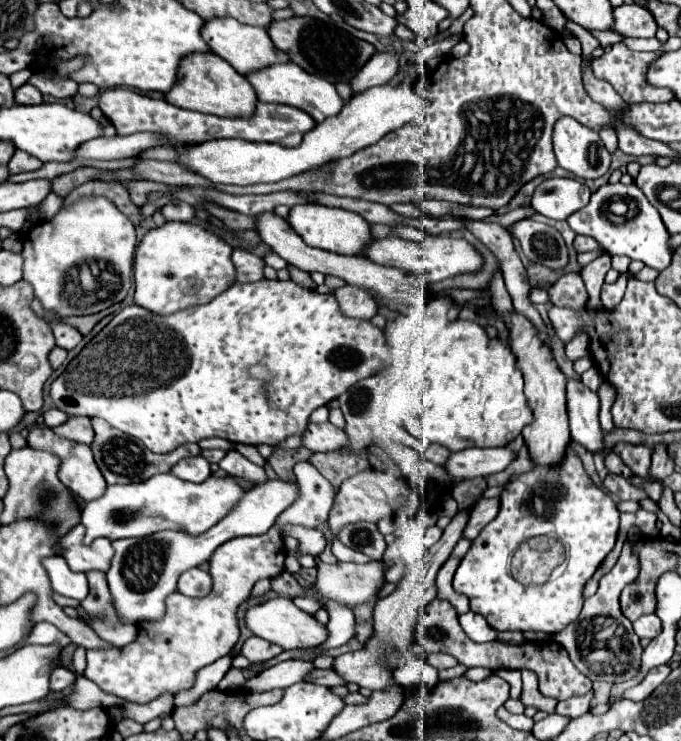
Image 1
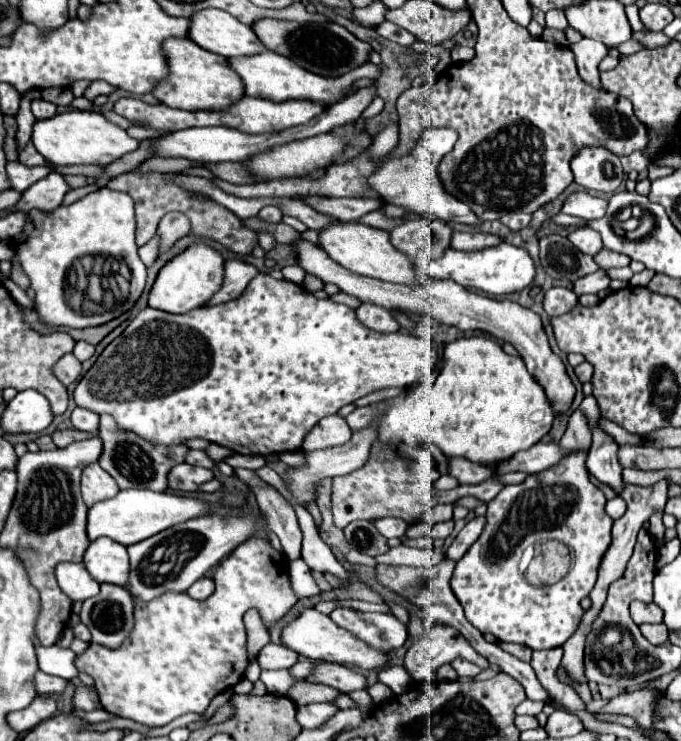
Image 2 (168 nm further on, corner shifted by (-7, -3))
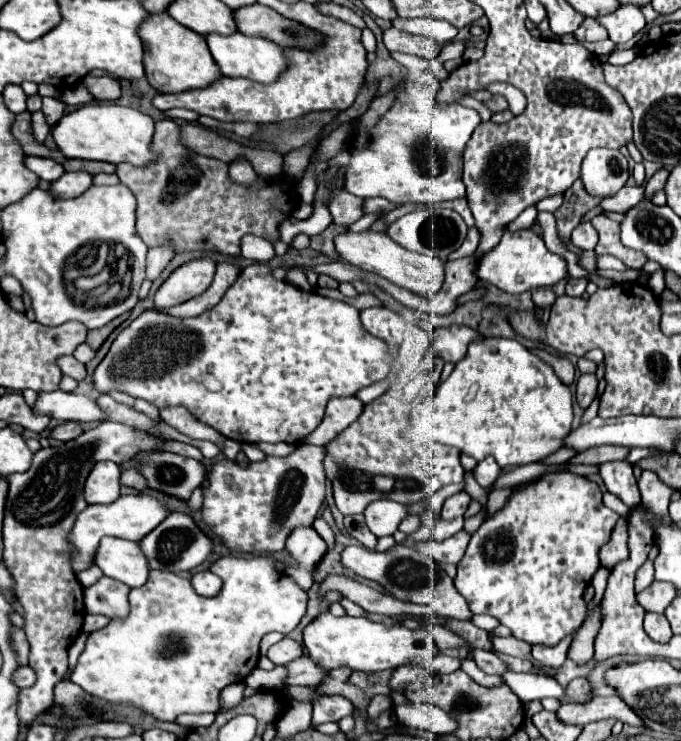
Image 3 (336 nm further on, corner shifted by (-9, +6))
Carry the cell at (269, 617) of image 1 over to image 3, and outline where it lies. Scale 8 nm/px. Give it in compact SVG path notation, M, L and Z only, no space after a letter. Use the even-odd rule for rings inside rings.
M330 612L320 614L314 622L310 622L304 630L304 646L308 656L322 668L332 670L340 666L348 666L352 670L362 672L380 672L380 670L396 670L406 664L430 664L438 656L438 646L428 630L408 630L404 624L382 624L372 622L368 618L352 618L342 616L336 618Z

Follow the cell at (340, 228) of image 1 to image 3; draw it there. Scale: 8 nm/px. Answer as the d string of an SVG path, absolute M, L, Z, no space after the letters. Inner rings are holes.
M366 230L360 234L346 232L336 238L336 250L350 264L360 266L362 270L372 272L376 276L382 276L388 282L392 282L400 288L406 288L418 296L430 298L444 284L444 262L440 258L410 252L410 250L402 248L400 244L396 244L392 238L388 238L388 234L384 234L384 232L372 232L372 230Z

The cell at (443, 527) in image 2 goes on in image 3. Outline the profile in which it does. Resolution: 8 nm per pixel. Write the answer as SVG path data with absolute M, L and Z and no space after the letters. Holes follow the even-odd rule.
M466 490L460 492L460 494L454 494L454 496L450 496L450 498L446 498L446 502L444 502L444 506L442 506L442 514L440 514L440 518L444 518L444 520L452 520L452 518L462 516L462 514L466 512L470 500L472 500L472 498L470 498L470 494L468 494Z

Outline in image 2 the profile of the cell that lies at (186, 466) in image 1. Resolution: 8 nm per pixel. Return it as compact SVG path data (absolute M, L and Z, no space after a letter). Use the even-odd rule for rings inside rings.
M182 463L182 465L176 465L170 471L170 475L168 475L168 489L192 493L192 491L198 491L200 485L210 481L212 477L214 477L214 473L210 469L202 469L202 467L194 467L194 465Z

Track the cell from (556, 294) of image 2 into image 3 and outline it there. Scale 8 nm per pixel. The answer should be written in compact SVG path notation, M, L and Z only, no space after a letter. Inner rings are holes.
M538 288L538 290L532 292L532 302L534 302L536 306L540 306L540 308L552 306L554 300L556 300L556 296L554 296L554 292L552 292L550 288Z

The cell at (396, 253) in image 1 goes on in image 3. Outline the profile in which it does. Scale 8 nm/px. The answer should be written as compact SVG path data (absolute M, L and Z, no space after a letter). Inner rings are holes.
M520 230L520 232L506 232L500 244L492 252L484 254L484 258L478 262L476 276L482 282L488 282L504 292L520 294L526 290L548 288L558 284L568 276L568 266L566 266L566 260L558 254L552 254L544 246L544 240L538 238L534 232Z

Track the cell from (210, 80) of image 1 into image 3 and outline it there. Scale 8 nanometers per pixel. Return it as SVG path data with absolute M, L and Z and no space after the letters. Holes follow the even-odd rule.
M166 12L150 14L150 18L140 24L138 34L144 44L144 68L148 74L148 82L158 92L176 94L184 90L204 88L222 76L216 62L210 58L210 50L204 38L190 28L178 24Z

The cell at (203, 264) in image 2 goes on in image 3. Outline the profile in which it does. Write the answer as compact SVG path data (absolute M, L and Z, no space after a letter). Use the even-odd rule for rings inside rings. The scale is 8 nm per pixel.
M210 258L192 260L170 274L170 278L158 288L154 302L158 308L170 308L200 296L214 278L216 264Z

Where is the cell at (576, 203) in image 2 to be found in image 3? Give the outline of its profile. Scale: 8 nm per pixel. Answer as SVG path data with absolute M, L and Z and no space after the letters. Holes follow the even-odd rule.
M624 186L616 196L604 198L600 206L608 212L628 212L632 206L638 206L644 198L644 186Z

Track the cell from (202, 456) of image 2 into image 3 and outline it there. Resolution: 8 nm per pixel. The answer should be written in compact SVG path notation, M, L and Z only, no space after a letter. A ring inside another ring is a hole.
M100 422L76 440L58 448L42 448L34 454L32 468L24 474L8 476L8 498L4 512L4 566L14 578L14 592L24 608L24 632L30 644L30 666L36 670L36 684L20 690L18 716L32 722L38 714L52 706L54 686L68 672L68 648L82 632L84 602L76 574L70 564L68 532L76 516L88 506L84 500L84 482L92 466L100 460L122 464L138 452L166 450L186 458L202 460L202 452L190 444L174 440L158 440L142 430L118 422Z

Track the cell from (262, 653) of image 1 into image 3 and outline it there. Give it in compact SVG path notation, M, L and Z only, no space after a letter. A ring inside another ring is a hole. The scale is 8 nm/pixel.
M286 636L284 640L280 640L278 644L274 644L274 646L268 650L268 658L270 658L274 664L278 664L278 666L288 664L288 662L300 658L302 654L304 654L302 644L298 644L296 640L292 640L292 638L288 638L288 636Z

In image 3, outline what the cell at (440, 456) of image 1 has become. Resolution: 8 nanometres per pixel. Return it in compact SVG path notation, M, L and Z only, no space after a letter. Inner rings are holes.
M488 456L486 460L478 462L476 470L474 470L474 476L476 476L476 482L484 488L484 490L492 490L494 488L494 482L498 480L500 476L500 466L496 464L496 460L492 456Z

